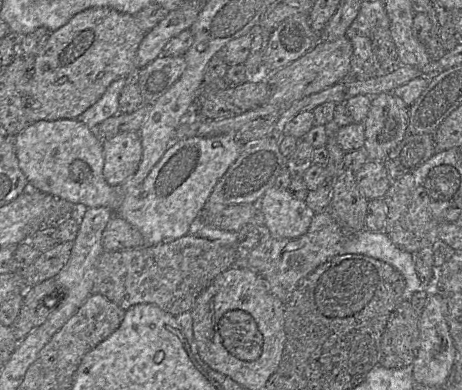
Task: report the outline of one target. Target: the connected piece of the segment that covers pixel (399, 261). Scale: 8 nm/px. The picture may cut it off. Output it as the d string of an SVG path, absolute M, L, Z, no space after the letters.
M365 229L349 237L344 243L343 253L372 257L397 269L405 279L404 301L410 301L413 294L424 287L416 273L413 254L396 247L384 231Z

